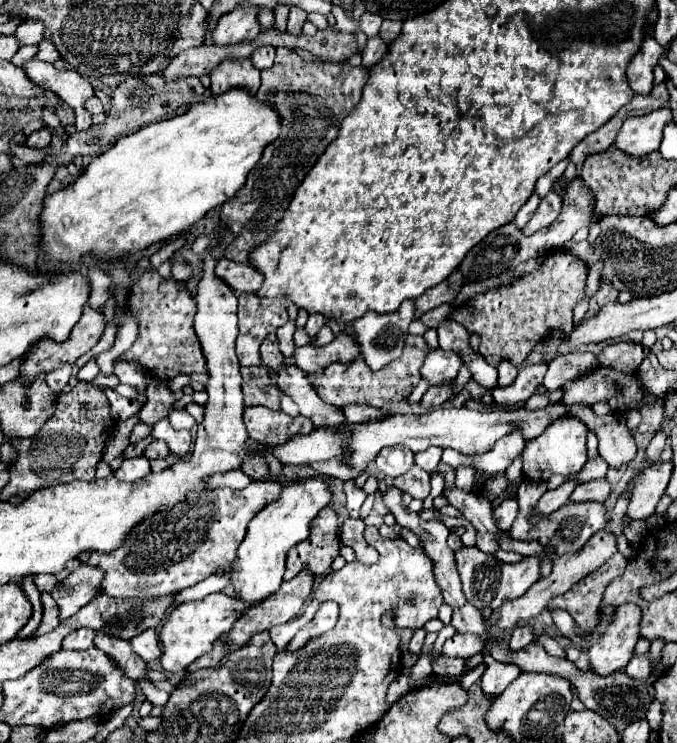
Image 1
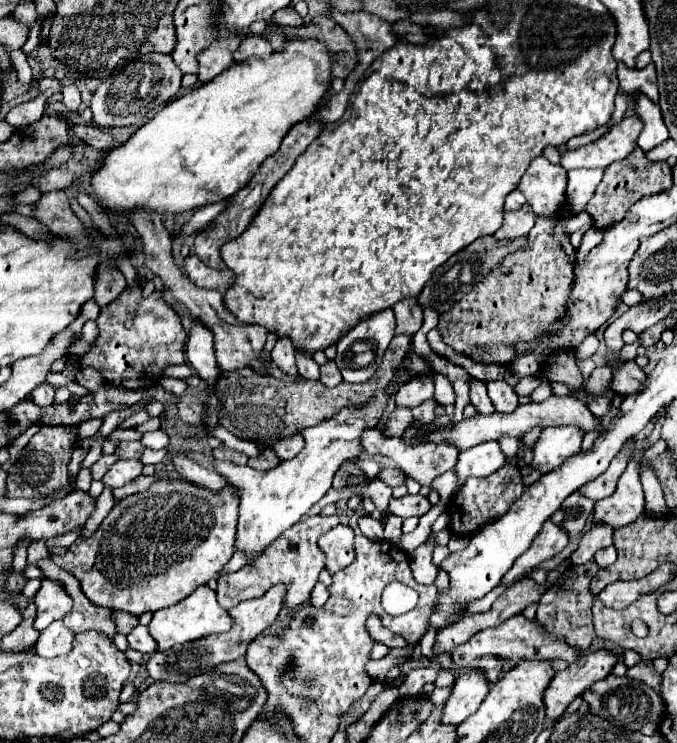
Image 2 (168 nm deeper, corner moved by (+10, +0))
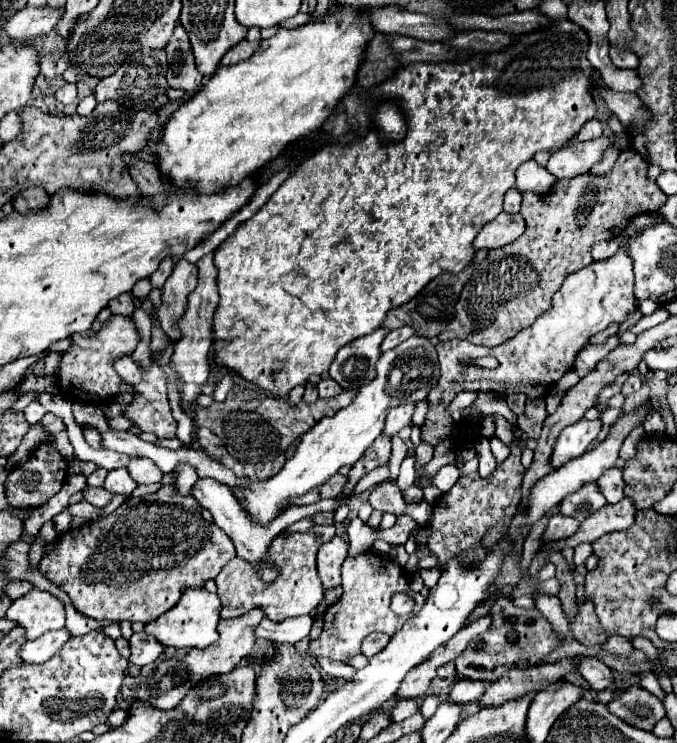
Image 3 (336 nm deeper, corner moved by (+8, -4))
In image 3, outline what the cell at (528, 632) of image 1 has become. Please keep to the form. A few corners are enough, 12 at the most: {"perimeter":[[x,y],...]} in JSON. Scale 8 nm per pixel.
{"perimeter":[[461,679],[447,701],[469,703],[487,691],[487,681]]}

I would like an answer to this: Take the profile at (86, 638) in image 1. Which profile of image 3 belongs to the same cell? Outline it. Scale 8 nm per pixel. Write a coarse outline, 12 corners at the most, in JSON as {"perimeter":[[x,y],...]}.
{"perimeter":[[65,629],[43,633],[21,649],[25,663],[45,663],[69,641]]}

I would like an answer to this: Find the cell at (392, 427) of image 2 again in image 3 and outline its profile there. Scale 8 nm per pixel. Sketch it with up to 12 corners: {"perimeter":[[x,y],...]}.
{"perimeter":[[379,435],[349,471],[349,483],[341,495],[369,471],[385,465],[391,457],[391,437]]}

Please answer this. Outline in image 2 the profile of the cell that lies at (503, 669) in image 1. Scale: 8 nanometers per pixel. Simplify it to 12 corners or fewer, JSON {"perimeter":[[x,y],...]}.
{"perimeter":[[465,671],[441,711],[441,723],[459,725],[473,715],[489,681]]}

